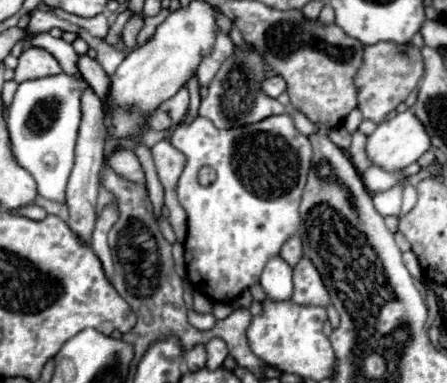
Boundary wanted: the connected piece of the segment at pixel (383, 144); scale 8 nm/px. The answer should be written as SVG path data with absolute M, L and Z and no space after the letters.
M407 109L403 113L397 113L389 121L383 121L377 125L377 129L367 137L365 153L367 153L369 161L373 165L381 167L383 171L401 171L405 167L409 167L411 163L415 163L429 147L431 147L429 135L423 127L423 123Z

